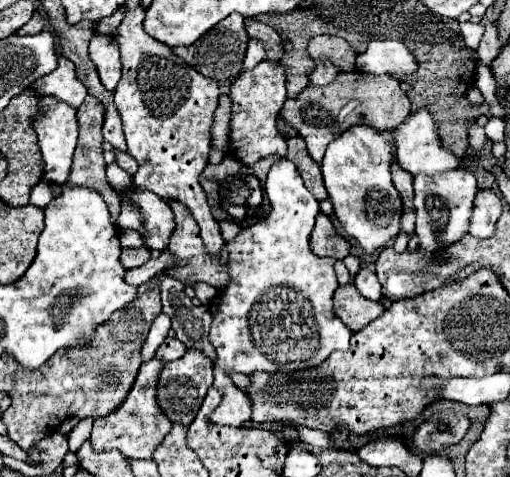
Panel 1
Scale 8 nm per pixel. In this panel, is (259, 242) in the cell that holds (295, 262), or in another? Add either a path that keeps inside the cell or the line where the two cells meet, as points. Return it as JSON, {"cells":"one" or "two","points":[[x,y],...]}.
{"cells":"one","points":[[279,246]]}

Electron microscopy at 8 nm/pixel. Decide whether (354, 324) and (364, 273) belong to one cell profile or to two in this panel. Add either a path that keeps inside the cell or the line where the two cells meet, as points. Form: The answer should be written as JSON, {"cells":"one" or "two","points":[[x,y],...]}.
{"cells":"two","points":[[352,282],[356,286],[356,289],[358,289],[358,291],[364,297],[366,297],[366,299],[377,302],[384,301]]}

